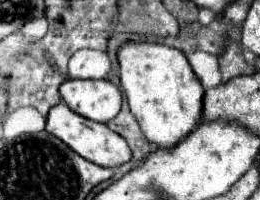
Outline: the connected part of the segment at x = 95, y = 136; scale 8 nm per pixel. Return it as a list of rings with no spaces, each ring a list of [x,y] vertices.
[[[65,103],[55,105],[49,115],[47,115],[47,131],[55,137],[59,137],[63,143],[67,143],[75,153],[79,153],[83,159],[95,163],[95,165],[103,165],[103,167],[119,167],[123,163],[127,163],[131,159],[131,149],[127,145],[127,141],[117,135],[115,131],[111,131],[107,125],[103,123],[95,123],[89,121],[81,115],[77,115],[75,111],[71,111]]]

